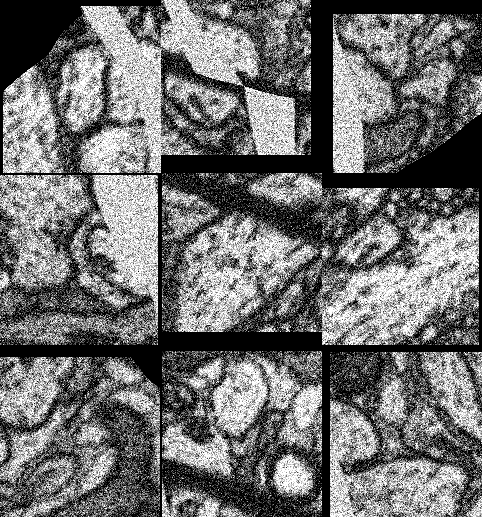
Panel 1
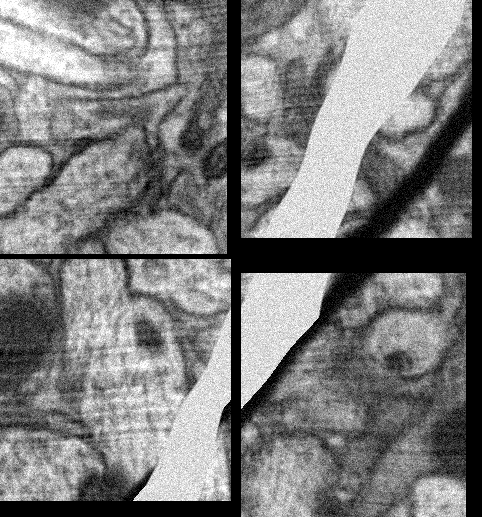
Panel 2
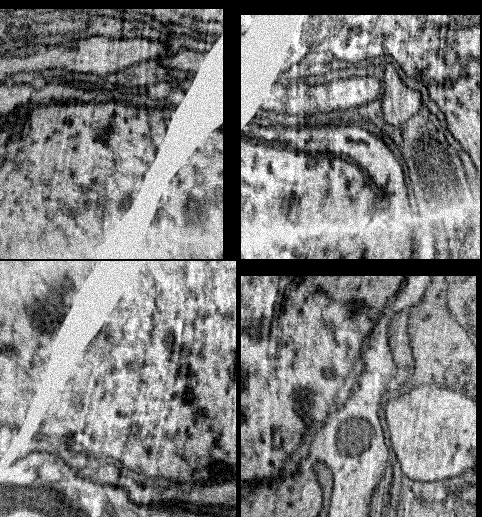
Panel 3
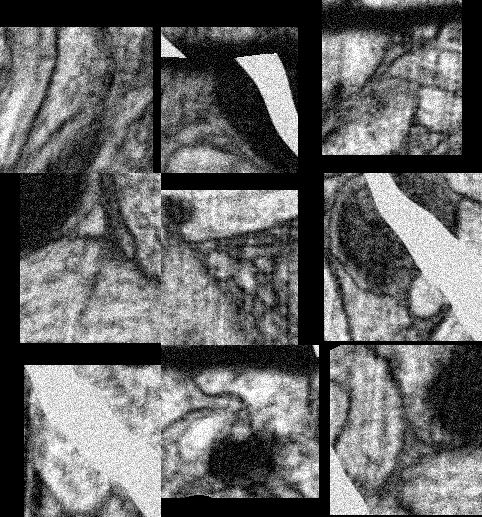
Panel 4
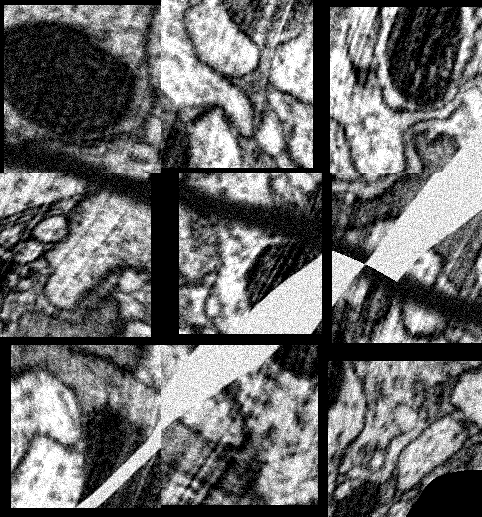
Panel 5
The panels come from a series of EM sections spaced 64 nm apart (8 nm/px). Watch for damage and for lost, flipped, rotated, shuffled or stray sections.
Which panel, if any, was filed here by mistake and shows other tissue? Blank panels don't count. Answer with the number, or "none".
3

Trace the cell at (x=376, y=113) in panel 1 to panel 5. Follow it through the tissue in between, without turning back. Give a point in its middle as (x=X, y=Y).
(x=169, y=366)

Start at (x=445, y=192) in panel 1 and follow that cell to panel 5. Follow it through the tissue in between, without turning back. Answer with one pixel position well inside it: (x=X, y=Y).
(x=26, y=251)

